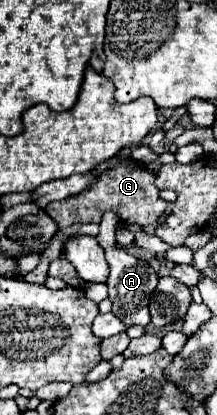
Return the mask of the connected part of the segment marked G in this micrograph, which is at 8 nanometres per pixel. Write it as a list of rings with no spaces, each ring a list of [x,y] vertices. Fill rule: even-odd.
[[[117,163],[115,167],[105,171],[97,181],[93,181],[89,189],[63,201],[49,203],[45,211],[53,221],[57,221],[61,231],[75,223],[101,223],[105,211],[115,211],[119,215],[119,221],[125,225],[139,225],[141,229],[147,229],[161,221],[161,217],[169,211],[169,203],[159,197],[159,189],[155,187],[155,175],[149,169],[143,169],[143,165],[137,163]]]

